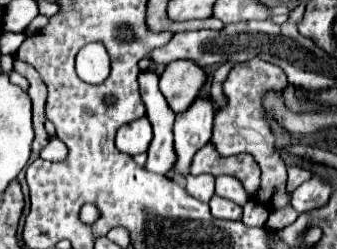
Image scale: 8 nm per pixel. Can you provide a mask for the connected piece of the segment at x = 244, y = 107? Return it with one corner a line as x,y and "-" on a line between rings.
251,59
245,63
237,63
229,71
223,83
223,91
229,99
229,105
217,111
215,123
213,123
213,137
211,137
211,143
217,147
221,155
249,153
255,157
255,161
261,167
261,189
255,201
265,205
269,211
273,211
275,207
289,205
289,197
285,193
287,167
281,159
279,149
275,147
275,137
271,135
271,127
261,109
261,93
283,91
285,87
287,87
287,77
273,63
267,63
263,59

